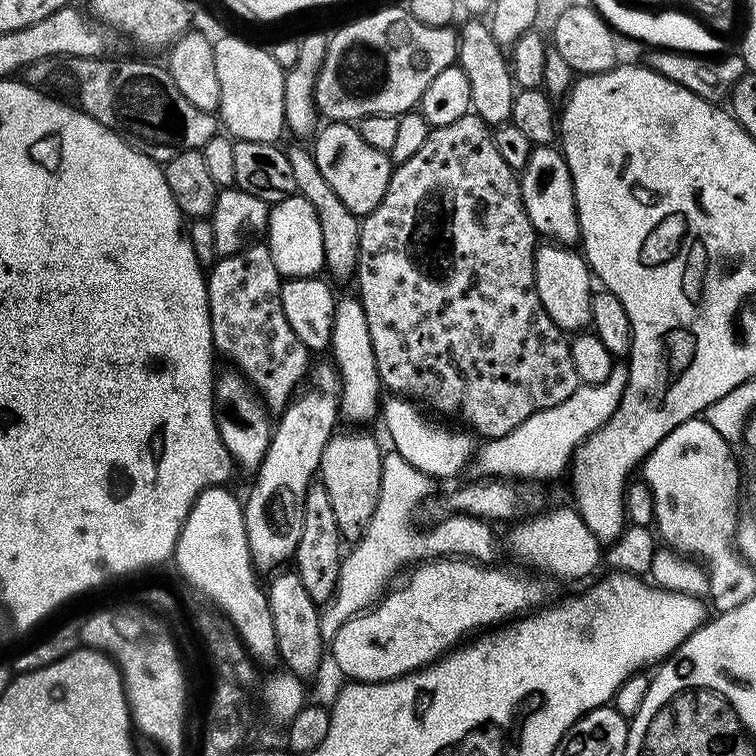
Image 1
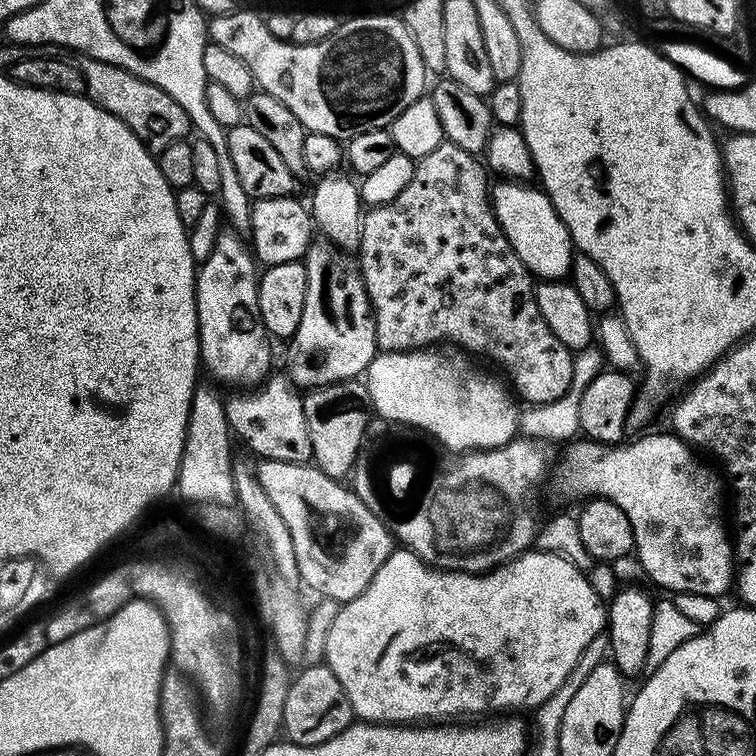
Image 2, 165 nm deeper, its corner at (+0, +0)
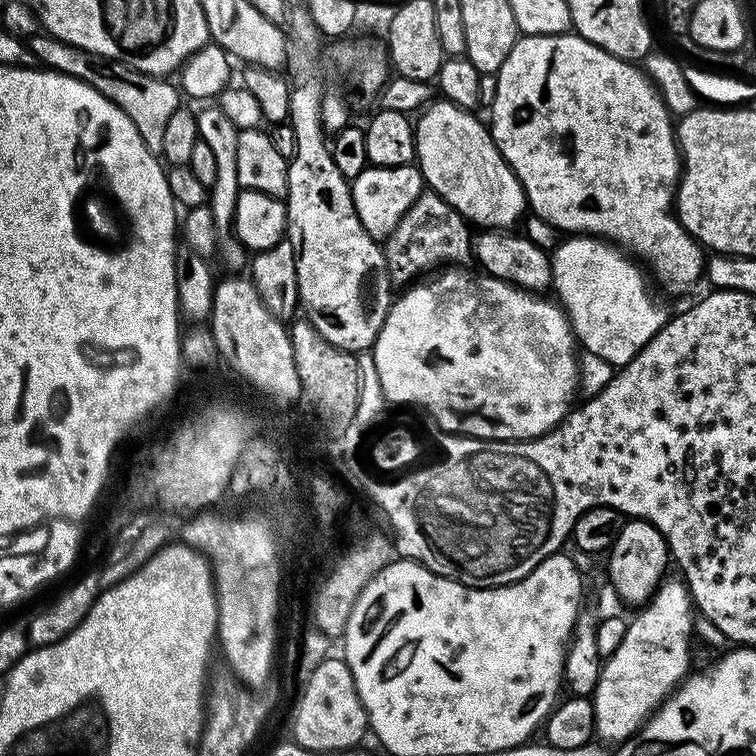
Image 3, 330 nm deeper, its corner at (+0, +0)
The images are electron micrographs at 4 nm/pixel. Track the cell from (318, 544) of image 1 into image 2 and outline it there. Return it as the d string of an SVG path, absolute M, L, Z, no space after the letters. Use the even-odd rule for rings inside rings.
M269 375L268 379L255 390L245 391L248 392L245 396L236 396L232 401L230 399L227 401L228 427L237 437L240 435L253 448L251 449L253 453L264 452L260 453L263 459L307 464L312 460L312 443L310 442L310 430L306 426L304 417L304 402L301 393L297 391L287 375L276 375Z

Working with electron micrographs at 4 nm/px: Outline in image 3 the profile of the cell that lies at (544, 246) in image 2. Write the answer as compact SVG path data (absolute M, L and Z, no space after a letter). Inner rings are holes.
M443 98L437 99L423 109L418 119L414 124L416 129L415 163L424 175L425 185L431 191L437 192L450 206L454 206L454 210L462 213L465 220L473 225L481 224L479 226L481 229L508 230L519 225L526 212L524 187L520 185L520 179L516 177L512 167L504 161L498 146L492 141L489 125L485 121L483 124L469 109L460 108L457 104L451 104L449 100Z

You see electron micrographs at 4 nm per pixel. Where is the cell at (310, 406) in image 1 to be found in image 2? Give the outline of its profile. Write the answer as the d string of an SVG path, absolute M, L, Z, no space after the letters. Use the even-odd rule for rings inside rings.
M316 238L302 261L306 270L306 306L302 306L298 330L287 341L286 369L288 379L300 390L363 377L378 354L372 303L368 300L364 279L355 263L347 264L339 255L329 241Z

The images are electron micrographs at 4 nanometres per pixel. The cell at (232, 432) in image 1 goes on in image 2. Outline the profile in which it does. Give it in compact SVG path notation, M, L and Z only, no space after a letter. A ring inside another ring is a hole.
M222 230L218 234L218 242L214 242L214 250L210 250L210 258L206 258L199 265L196 273L196 333L200 335L200 363L206 369L213 381L217 385L224 384L248 384L244 386L259 386L268 379L272 368L272 344L270 334L264 329L264 323L260 317L260 307L258 306L258 262L254 253L246 243L245 237L235 230Z

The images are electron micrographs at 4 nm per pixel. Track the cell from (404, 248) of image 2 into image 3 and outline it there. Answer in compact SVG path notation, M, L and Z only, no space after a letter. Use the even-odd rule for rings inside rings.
M421 192L414 206L410 206L410 210L382 244L388 277L392 279L393 285L408 286L425 274L435 273L445 266L467 265L464 263L474 256L474 232L471 230L463 214L454 210L454 206L450 206L437 192Z

